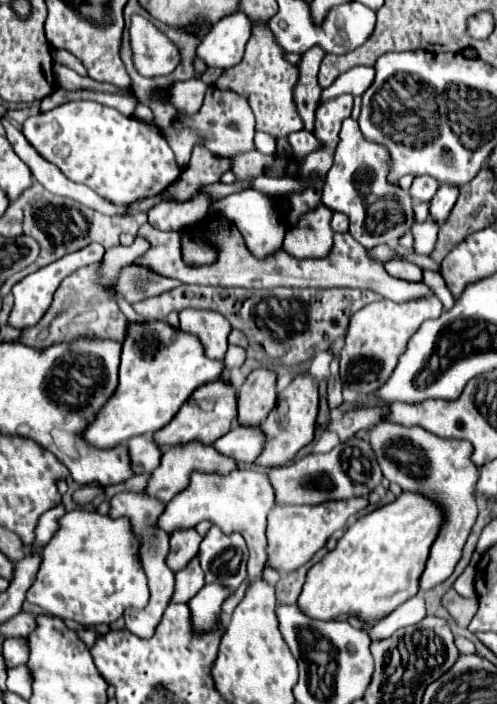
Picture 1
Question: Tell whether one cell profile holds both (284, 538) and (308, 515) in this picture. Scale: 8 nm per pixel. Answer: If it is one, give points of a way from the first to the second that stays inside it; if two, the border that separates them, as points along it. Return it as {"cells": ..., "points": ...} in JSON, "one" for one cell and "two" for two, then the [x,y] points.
{"cells":"one","points":[[300,529]]}

